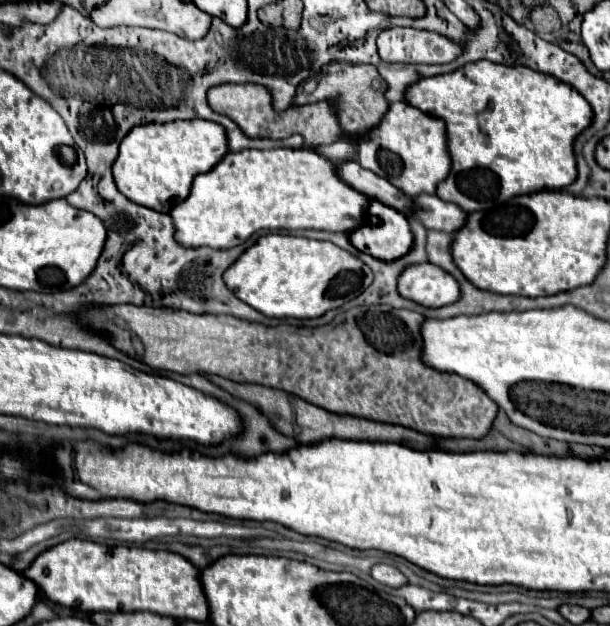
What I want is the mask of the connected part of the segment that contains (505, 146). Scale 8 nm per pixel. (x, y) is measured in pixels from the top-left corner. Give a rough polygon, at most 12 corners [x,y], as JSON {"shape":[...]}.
{"shape":[[477,61],[409,87],[447,123],[467,213],[569,187],[571,85]]}

